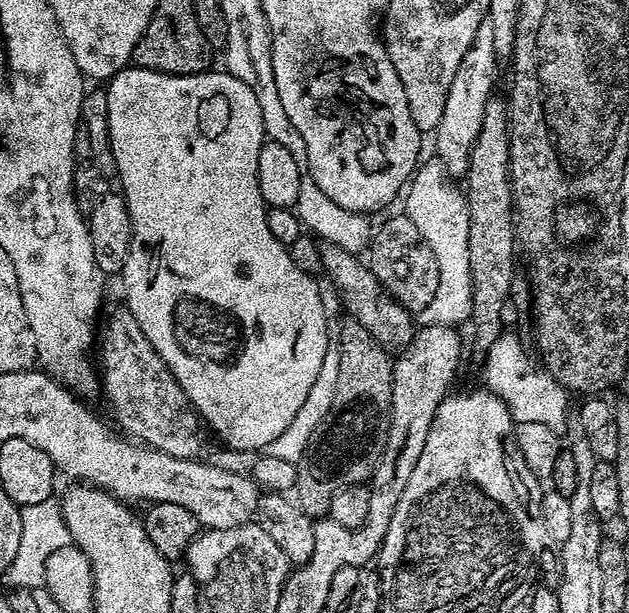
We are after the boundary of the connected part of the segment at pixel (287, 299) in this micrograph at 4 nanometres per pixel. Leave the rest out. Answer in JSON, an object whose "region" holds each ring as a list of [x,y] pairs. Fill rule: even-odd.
{"region":[[[129,67],[123,69],[121,73],[115,73],[107,82],[106,88],[108,98],[106,99],[106,111],[110,119],[110,147],[114,155],[114,163],[116,164],[116,177],[120,186],[119,192],[122,194],[124,202],[128,205],[130,211],[130,223],[132,224],[132,238],[130,239],[130,251],[126,255],[126,263],[124,264],[124,272],[122,280],[124,280],[124,297],[126,307],[134,315],[134,319],[138,319],[138,327],[142,327],[142,335],[146,335],[146,339],[150,339],[150,345],[154,347],[154,351],[158,351],[158,355],[162,359],[162,363],[166,363],[166,367],[174,375],[174,379],[178,383],[178,387],[182,387],[182,391],[186,391],[188,401],[196,408],[200,414],[201,422],[205,426],[208,425],[221,437],[223,444],[230,449],[255,449],[262,451],[270,443],[274,443],[274,439],[278,439],[278,435],[282,435],[282,431],[286,431],[286,427],[290,427],[290,419],[294,419],[294,415],[298,415],[298,407],[302,407],[302,402],[306,399],[306,395],[310,395],[310,387],[314,387],[314,379],[318,379],[318,370],[322,368],[322,359],[326,359],[326,343],[328,342],[328,326],[330,318],[324,310],[324,297],[320,294],[320,285],[313,274],[302,271],[302,267],[294,267],[294,259],[290,259],[288,250],[285,245],[278,243],[278,239],[274,239],[274,235],[270,235],[270,227],[266,227],[266,215],[268,209],[264,203],[264,192],[258,187],[258,140],[256,141],[256,129],[258,133],[258,123],[262,119],[262,111],[258,111],[258,99],[254,95],[254,91],[250,91],[250,87],[246,87],[246,83],[242,83],[242,79],[238,79],[232,73],[227,71],[209,71],[207,73],[195,73],[194,75],[178,75],[177,73],[159,73],[153,69],[141,69],[139,67]]]}

